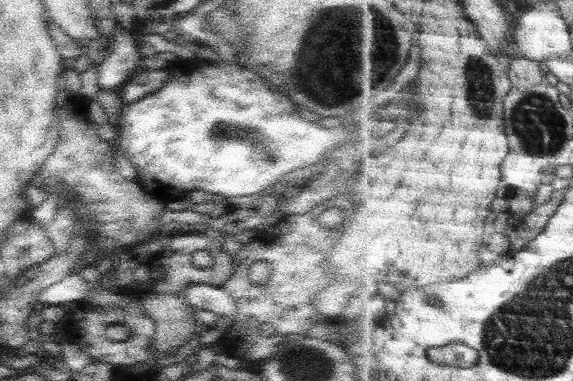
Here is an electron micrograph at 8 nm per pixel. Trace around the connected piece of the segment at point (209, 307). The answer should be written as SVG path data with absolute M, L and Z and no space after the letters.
M192 283L185 288L184 296L197 312L212 311L227 317L236 310L235 301L221 286Z

